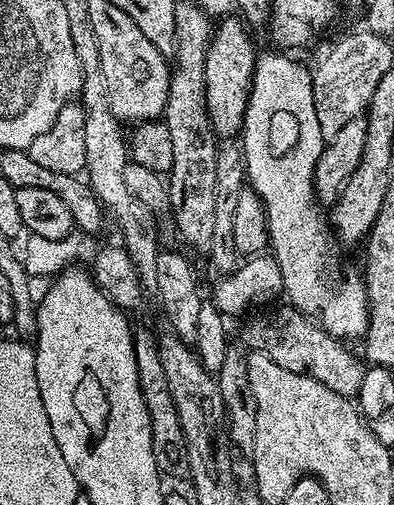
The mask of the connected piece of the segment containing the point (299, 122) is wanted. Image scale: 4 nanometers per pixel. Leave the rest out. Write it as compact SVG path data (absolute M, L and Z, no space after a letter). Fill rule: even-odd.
M281 50L261 52L253 71L253 85L249 91L249 101L245 111L245 121L239 133L239 147L243 153L248 187L263 202L265 217L269 227L269 248L273 259L282 271L284 295L288 303L316 322L335 339L344 342L360 341L369 325L369 303L362 273L353 268L344 272L337 257L338 245L327 227L327 216L313 189L315 166L326 146L319 130L319 120L315 118L315 98L313 97L313 73L297 60Z

